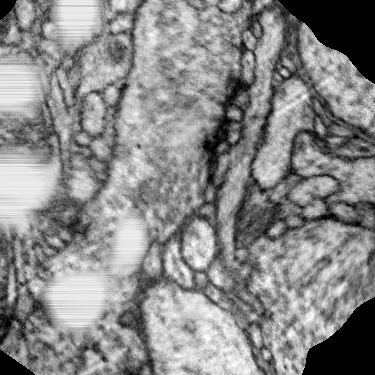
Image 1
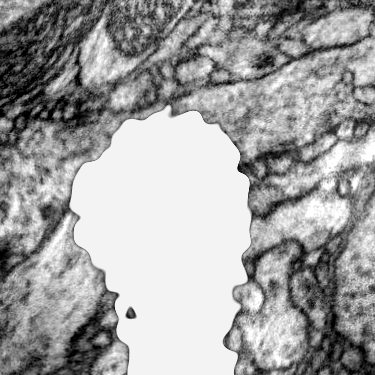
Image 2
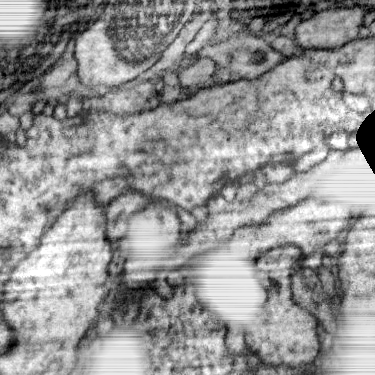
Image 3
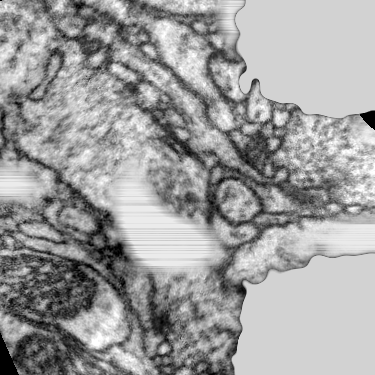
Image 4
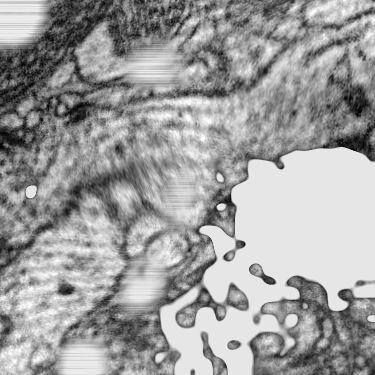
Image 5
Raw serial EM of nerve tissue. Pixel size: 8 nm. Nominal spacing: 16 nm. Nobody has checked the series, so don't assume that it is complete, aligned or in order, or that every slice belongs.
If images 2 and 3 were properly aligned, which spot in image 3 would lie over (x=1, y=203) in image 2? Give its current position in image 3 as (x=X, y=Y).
(x=1, y=200)

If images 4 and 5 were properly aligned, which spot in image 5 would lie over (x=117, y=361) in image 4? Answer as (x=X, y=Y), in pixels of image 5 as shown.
(x=61, y=66)

